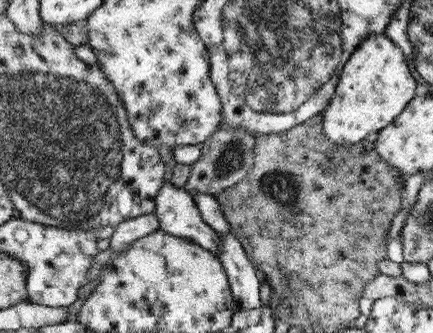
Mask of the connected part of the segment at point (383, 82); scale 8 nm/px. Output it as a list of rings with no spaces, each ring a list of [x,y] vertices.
[[[385,34],[371,35],[353,53],[342,69],[336,95],[324,112],[324,132],[331,141],[354,146],[385,129],[411,103],[417,81],[407,69],[405,55]]]

